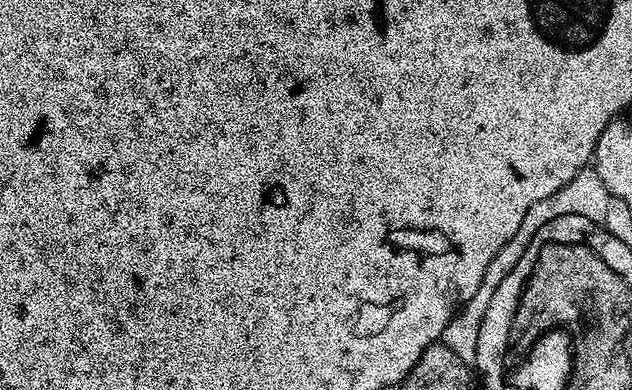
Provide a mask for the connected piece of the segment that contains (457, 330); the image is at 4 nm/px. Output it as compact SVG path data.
M588 167L582 169L577 175L573 175L573 179L569 179L569 183L561 187L561 191L549 195L549 199L537 199L537 203L533 203L529 211L525 211L525 219L521 219L521 227L517 227L514 238L509 239L509 243L505 243L505 247L497 251L497 255L493 255L493 263L489 263L489 268L485 271L485 279L481 279L481 287L477 287L473 299L466 301L445 327L441 344L449 347L449 351L453 351L457 359L468 363L474 362L477 355L477 335L481 335L481 323L489 307L489 299L493 299L493 291L501 287L505 275L509 275L509 271L517 267L517 259L525 255L525 247L529 247L533 235L537 235L537 231L541 231L541 227L549 223L549 219L557 219L561 215L585 215L585 219L602 223L611 198L612 195L605 187L605 183L601 183L601 175L597 175L594 167Z

